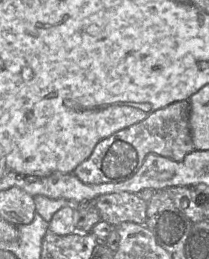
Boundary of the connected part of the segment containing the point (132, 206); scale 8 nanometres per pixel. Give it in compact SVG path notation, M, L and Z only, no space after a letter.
M116 192L103 194L94 200L103 221L117 226L123 222L145 224L147 202L136 193Z

